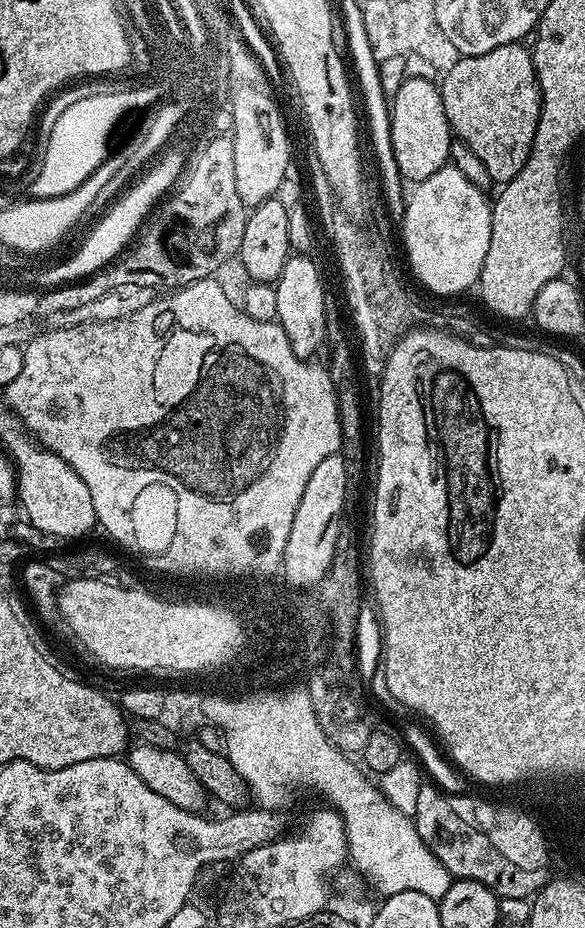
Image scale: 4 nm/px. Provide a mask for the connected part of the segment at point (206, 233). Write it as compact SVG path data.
M216 134L213 137L213 140L206 141L204 145L200 144L192 152L178 187L152 210L128 247L114 261L92 275L45 291L45 296L40 296L38 300L39 315L50 318L59 312L75 310L78 306L102 298L102 294L110 294L110 290L118 290L118 286L146 286L153 290L185 288L187 284L215 277L216 271L231 256L233 259L239 253L248 212L242 198L238 198L238 182L234 178L234 146L227 135Z

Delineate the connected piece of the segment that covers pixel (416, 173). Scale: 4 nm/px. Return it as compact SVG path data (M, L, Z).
M415 74L409 75L390 97L390 142L400 175L405 181L419 182L430 178L449 163L454 133L448 125L439 87L433 81Z

